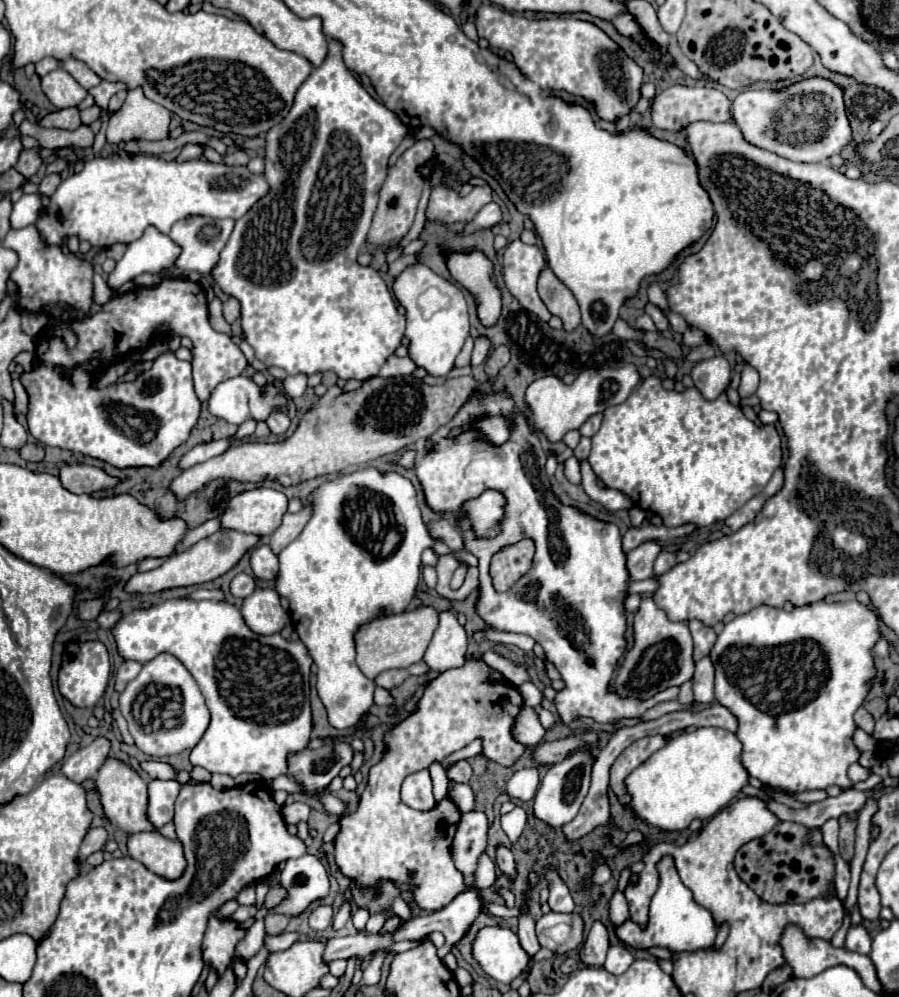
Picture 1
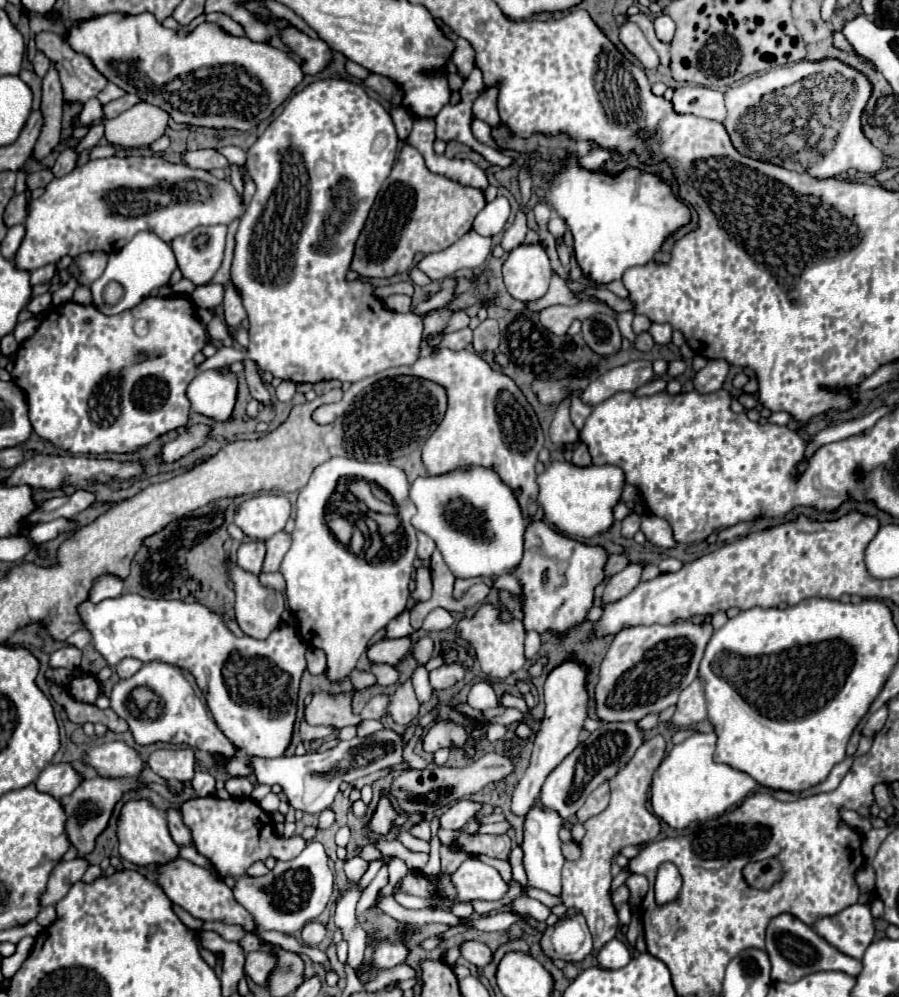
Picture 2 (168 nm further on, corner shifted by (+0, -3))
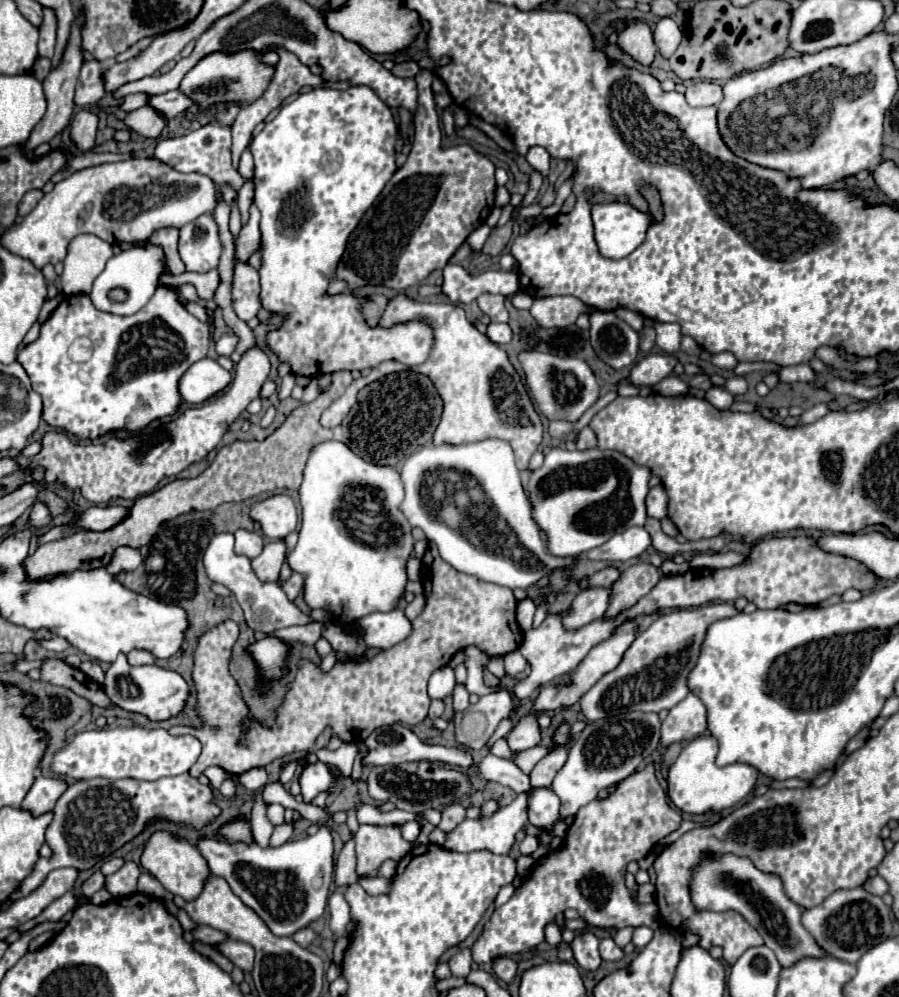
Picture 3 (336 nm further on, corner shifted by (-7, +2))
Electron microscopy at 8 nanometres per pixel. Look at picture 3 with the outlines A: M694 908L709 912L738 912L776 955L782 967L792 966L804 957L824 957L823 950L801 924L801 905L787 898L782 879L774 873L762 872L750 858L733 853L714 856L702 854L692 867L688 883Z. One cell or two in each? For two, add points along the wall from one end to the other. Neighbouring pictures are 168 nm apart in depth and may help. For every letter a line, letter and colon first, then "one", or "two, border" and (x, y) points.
A: one

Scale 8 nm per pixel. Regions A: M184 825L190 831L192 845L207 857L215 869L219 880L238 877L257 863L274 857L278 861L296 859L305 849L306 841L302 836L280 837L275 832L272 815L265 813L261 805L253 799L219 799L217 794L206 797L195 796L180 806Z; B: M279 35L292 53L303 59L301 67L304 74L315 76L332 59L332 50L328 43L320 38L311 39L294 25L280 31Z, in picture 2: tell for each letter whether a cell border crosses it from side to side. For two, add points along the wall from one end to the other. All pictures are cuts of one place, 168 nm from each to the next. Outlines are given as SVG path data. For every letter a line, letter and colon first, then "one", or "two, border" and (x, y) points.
A: one
B: one

